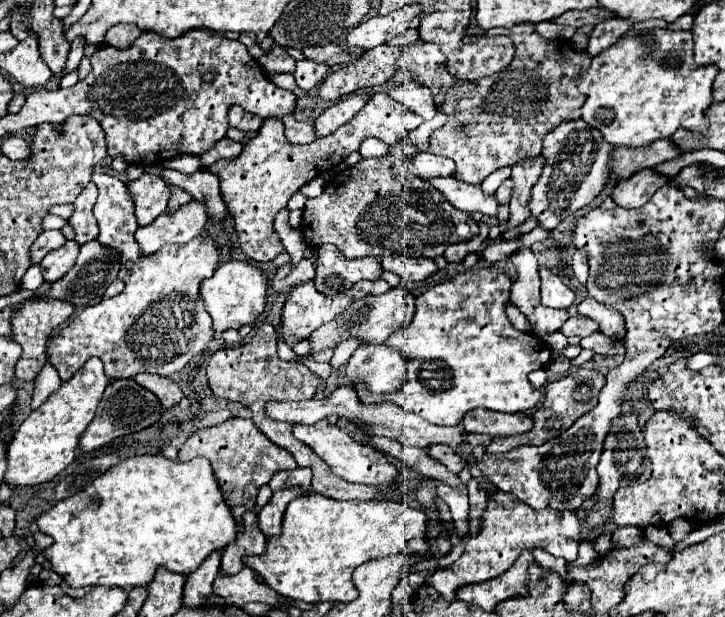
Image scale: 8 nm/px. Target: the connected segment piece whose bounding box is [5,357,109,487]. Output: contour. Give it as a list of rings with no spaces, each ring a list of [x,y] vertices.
[[[91,357],[69,381],[65,381],[49,399],[21,423],[7,449],[7,473],[5,483],[17,485],[39,485],[51,481],[75,459],[75,447],[81,439],[81,433],[87,429],[95,417],[95,409],[103,397],[103,391],[109,383],[109,377],[103,371],[103,361]]]

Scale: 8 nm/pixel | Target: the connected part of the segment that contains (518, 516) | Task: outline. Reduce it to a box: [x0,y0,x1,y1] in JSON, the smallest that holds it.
[427,491,581,599]

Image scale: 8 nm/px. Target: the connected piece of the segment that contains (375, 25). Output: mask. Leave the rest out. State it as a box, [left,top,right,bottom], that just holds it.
[347,3,423,49]

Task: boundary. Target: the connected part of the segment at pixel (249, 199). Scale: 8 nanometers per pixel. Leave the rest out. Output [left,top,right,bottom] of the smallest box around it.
[209,93,423,261]

